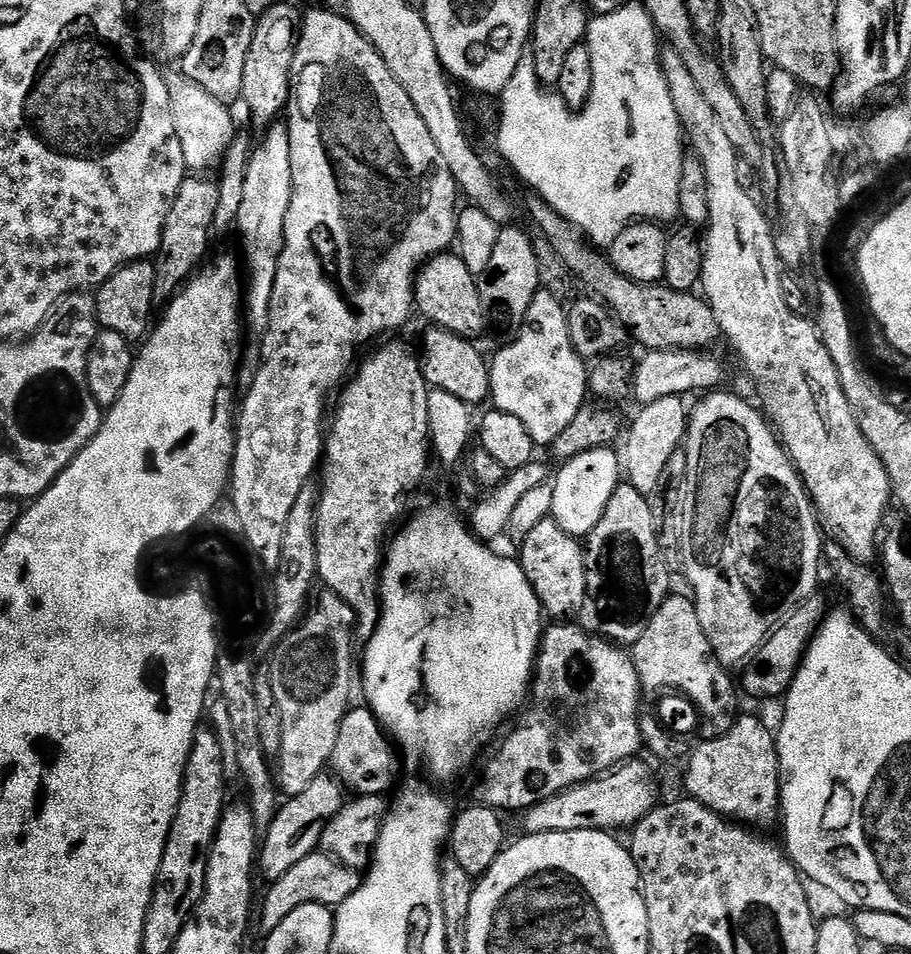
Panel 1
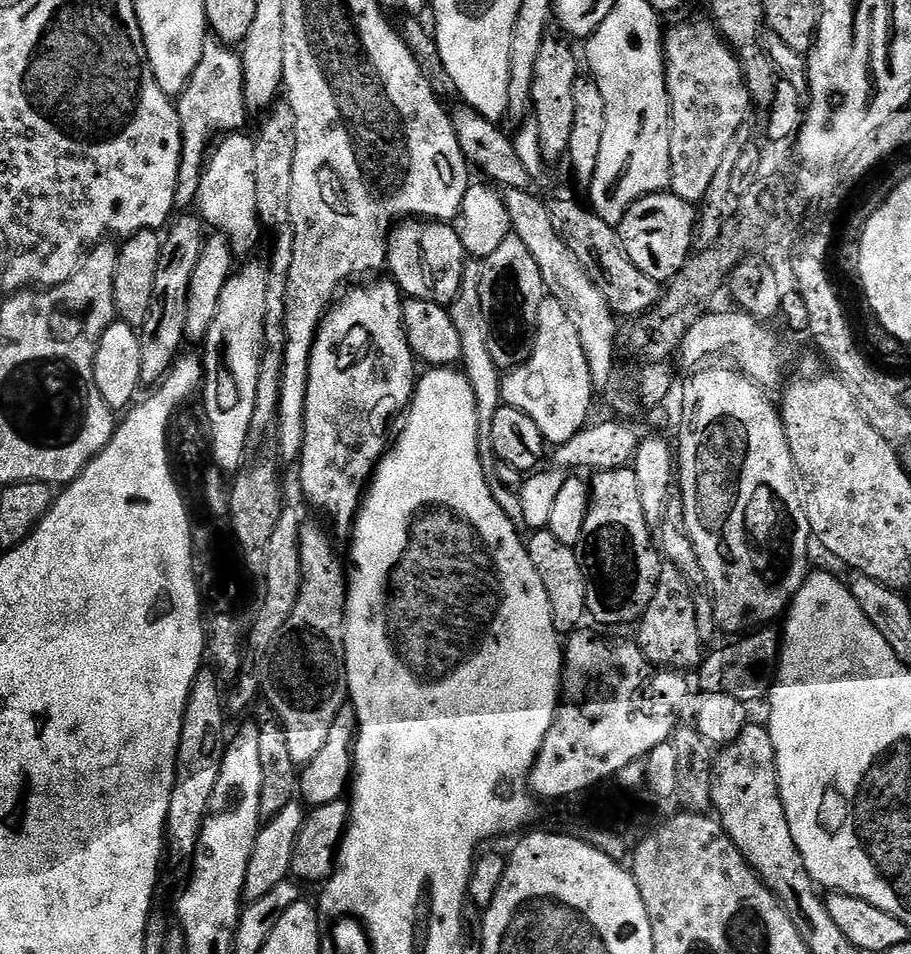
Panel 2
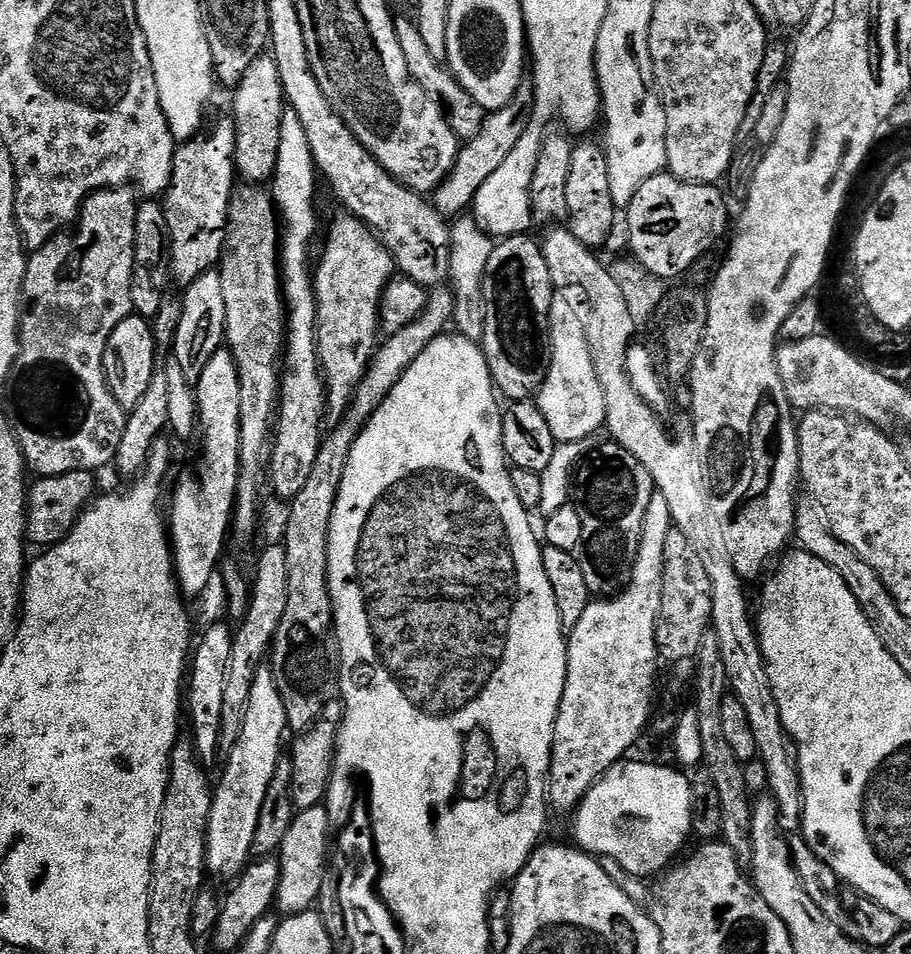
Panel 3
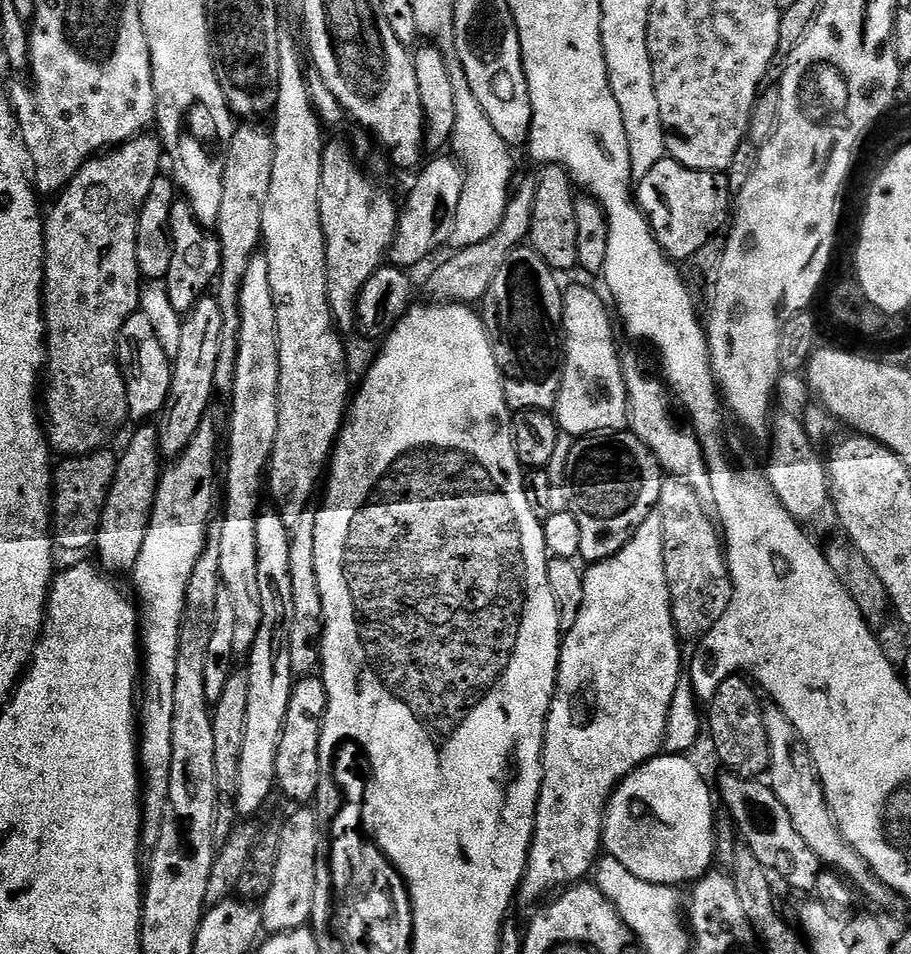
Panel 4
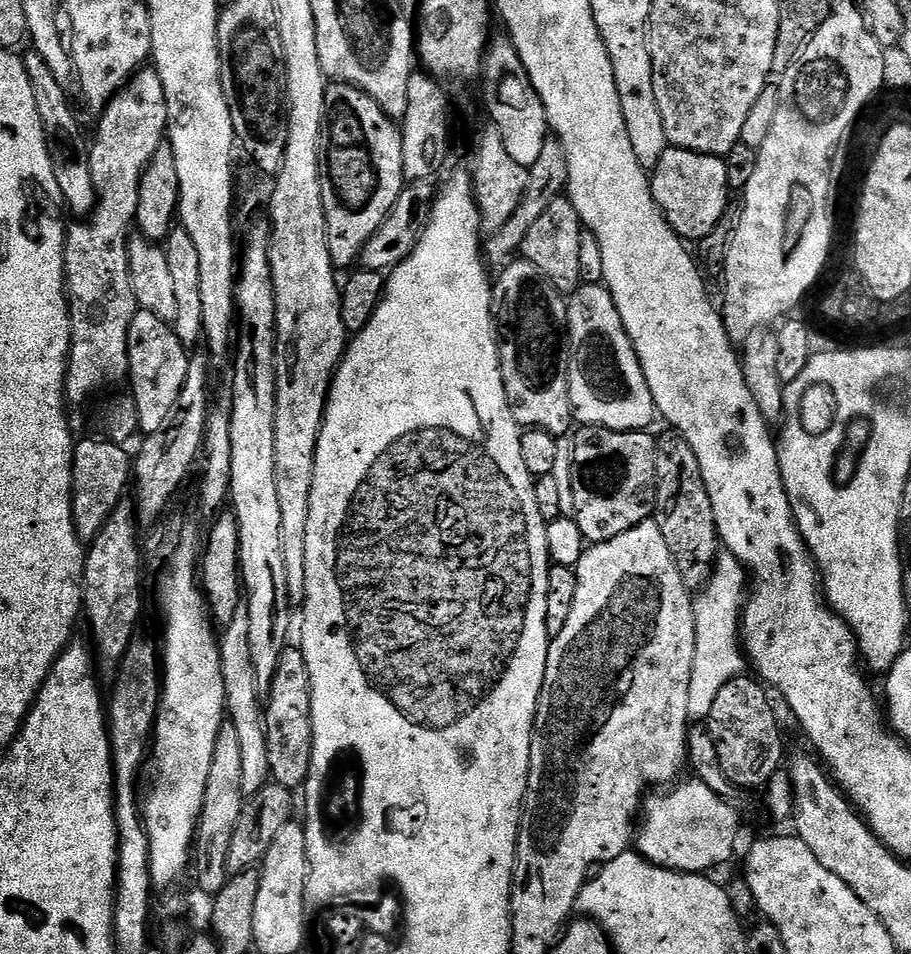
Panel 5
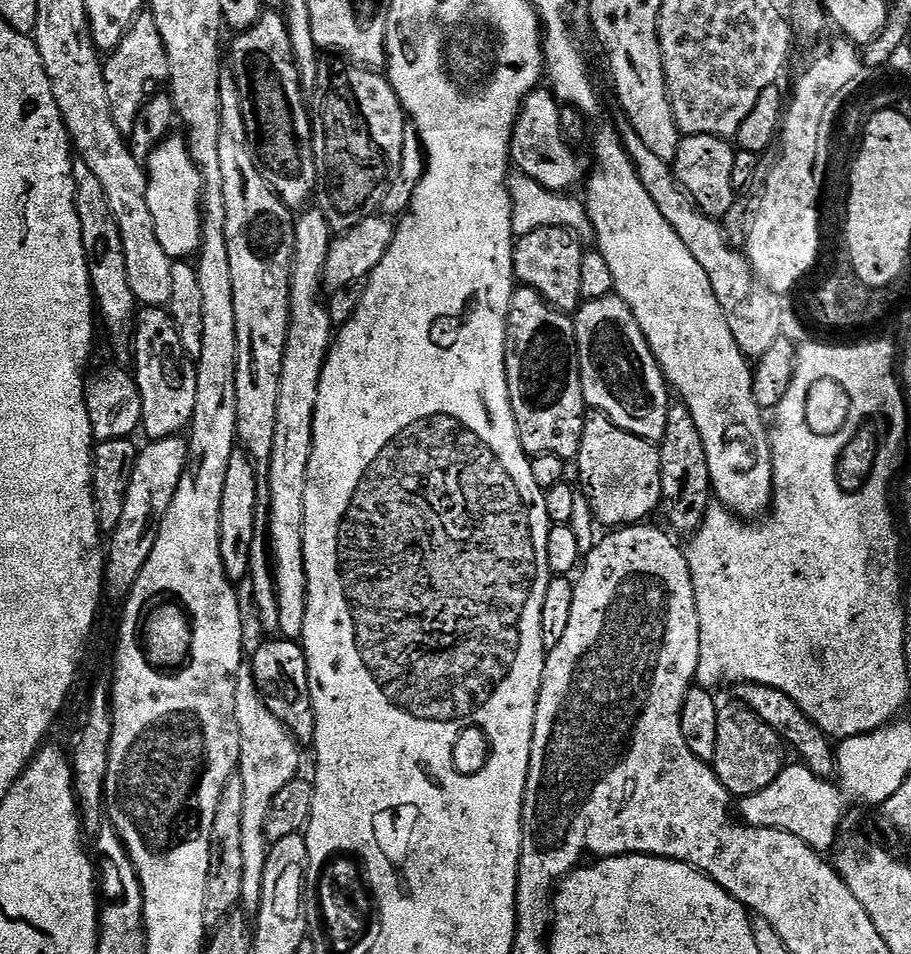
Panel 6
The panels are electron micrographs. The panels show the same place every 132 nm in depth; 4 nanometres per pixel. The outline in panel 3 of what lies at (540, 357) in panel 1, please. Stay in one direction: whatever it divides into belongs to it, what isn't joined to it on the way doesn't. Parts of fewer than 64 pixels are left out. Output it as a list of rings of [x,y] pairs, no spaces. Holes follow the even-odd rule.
[[[553,295],[548,319],[548,339],[552,345],[552,365],[544,379],[544,385],[538,393],[538,403],[542,410],[542,418],[550,425],[550,434],[561,444],[578,442],[590,434],[594,434],[606,424],[606,398],[602,386],[598,382],[598,374],[594,374],[594,362],[590,358],[590,346],[586,342],[586,330],[580,321],[580,315],[566,302],[563,296]]]

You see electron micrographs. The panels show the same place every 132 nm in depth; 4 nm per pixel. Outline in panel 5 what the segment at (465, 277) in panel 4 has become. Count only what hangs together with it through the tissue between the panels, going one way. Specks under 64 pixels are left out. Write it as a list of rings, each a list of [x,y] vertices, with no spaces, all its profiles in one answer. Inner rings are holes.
[[[548,142],[544,146],[544,155],[538,158],[538,162],[532,168],[528,169],[528,186],[524,191],[524,198],[518,210],[506,222],[506,226],[499,228],[497,232],[491,233],[483,245],[482,251],[486,257],[487,263],[493,269],[503,269],[504,265],[511,264],[517,259],[522,242],[526,242],[526,234],[530,234],[530,226],[546,214],[546,206],[554,202],[567,189],[568,186],[568,162],[566,150],[559,142]]]

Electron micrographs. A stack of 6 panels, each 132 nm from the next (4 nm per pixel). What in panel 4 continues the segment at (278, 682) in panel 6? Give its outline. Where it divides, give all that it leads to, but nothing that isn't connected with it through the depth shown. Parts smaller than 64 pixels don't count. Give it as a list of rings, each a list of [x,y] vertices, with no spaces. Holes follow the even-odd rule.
[[[319,675],[302,676],[293,683],[278,742],[276,788],[296,806],[315,801],[320,785],[320,739],[327,705],[328,695],[324,693],[324,682]]]

